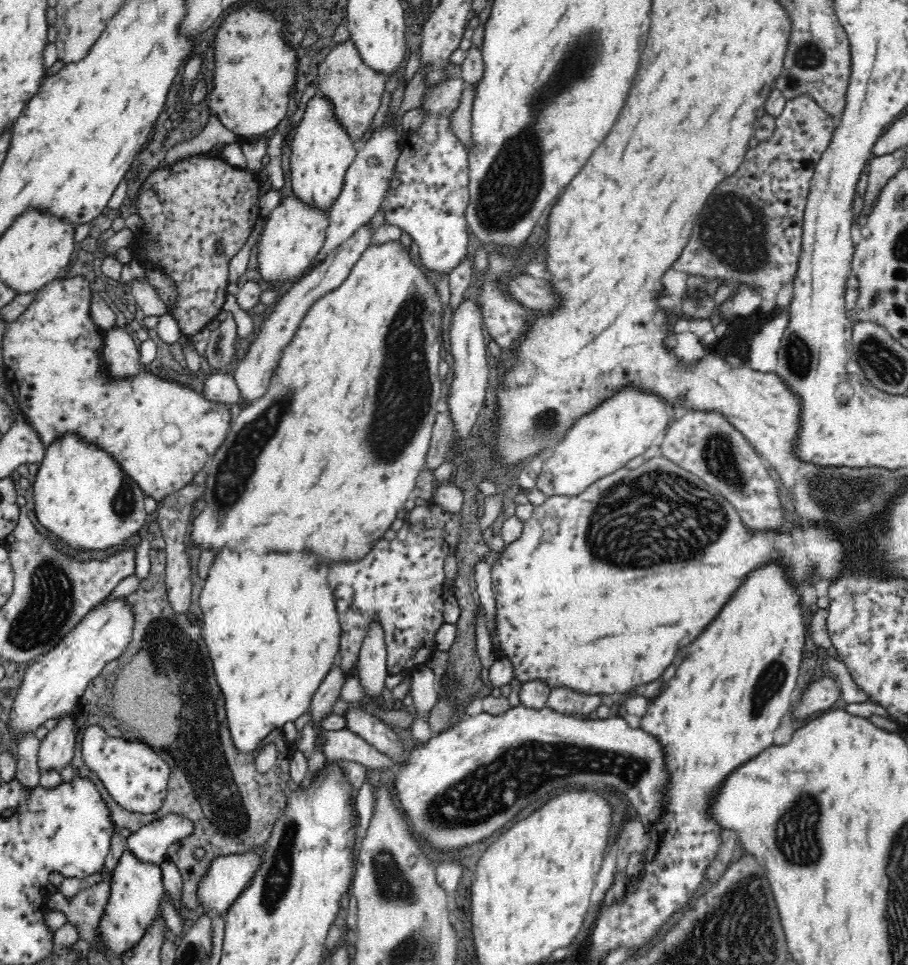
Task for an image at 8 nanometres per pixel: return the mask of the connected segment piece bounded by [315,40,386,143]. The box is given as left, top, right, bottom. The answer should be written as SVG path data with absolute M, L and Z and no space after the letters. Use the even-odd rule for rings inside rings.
M348 40L337 45L318 67L316 76L317 95L330 100L334 105L335 120L350 138L359 143L359 139L370 130L374 116L380 106L380 98L384 94L386 77L366 66L360 58L356 46Z

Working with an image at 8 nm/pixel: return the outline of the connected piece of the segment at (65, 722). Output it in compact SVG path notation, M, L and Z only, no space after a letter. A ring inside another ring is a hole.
M73 714L60 717L60 722L41 741L36 763L40 776L45 772L55 770L59 774L64 770L74 756L74 741L76 737Z

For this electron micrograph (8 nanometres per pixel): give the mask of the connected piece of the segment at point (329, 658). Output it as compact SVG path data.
M222 550L213 562L214 568L210 569L210 574L204 581L204 587L200 596L200 607L203 614L202 640L206 645L206 652L214 662L214 672L216 680L220 686L224 711L226 711L226 721L228 721L228 731L232 738L232 743L236 751L240 753L258 753L265 745L263 742L272 734L273 730L283 728L286 722L293 722L308 712L311 708L311 700L318 687L322 684L329 670L336 664L339 654L339 640L342 629L338 623L336 605L332 590L328 586L326 576L328 570L318 570L318 564L314 562L312 554L252 554L252 552L242 552L242 554L232 554L228 550Z

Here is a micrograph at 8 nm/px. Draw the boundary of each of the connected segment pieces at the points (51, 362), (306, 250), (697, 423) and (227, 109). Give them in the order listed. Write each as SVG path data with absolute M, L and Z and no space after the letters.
M76 275L71 278L54 279L51 283L60 284L60 286L54 286L56 288L56 298L60 298L64 302L38 302L38 293L36 292L34 300L30 302L30 306L16 320L6 323L6 330L4 330L4 336L2 336L3 367L5 368L6 385L8 385L8 389L17 402L20 414L30 423L30 426L34 427L34 433L40 437L40 441L44 445L44 450L53 442L66 435L76 435L84 443L96 445L96 447L100 447L100 449L106 451L119 464L120 469L127 477L131 478L135 484L138 484L145 497L151 497L157 502L166 499L166 496L170 496L174 492L178 492L178 490L182 490L182 488L192 483L193 478L200 471L205 469L209 460L216 454L220 445L225 441L232 422L232 413L229 404L218 400L210 400L202 392L192 389L187 384L180 383L171 378L165 379L159 377L158 374L146 371L144 367L140 368L140 372L134 374L134 376L114 378L109 374L108 364L103 360L103 348L105 347L104 336L107 334L107 329L98 326L90 316L90 305L92 297L95 294L90 281L85 276Z
M293 195L280 200L279 205L266 219L261 240L256 247L257 267L260 276L268 282L270 288L284 291L304 276L309 266L314 264L315 257L320 253L325 241L329 215L320 209L308 207Z
M688 409L665 430L660 450L662 457L696 474L708 486L714 486L738 510L742 522L750 526L750 530L782 530L786 520L780 508L780 498L776 498L778 486L770 480L770 470L767 470L764 459L756 455L750 445L746 437L724 419L724 415Z
M256 2L242 6L240 10L232 12L221 24L216 36L216 48L214 48L214 73L213 89L209 101L209 109L212 115L218 113L218 119L226 128L235 132L239 138L244 136L262 137L268 130L278 126L288 110L290 96L288 92L294 88L297 80L295 50L288 46L284 36L284 22L280 22L273 14L261 10Z

